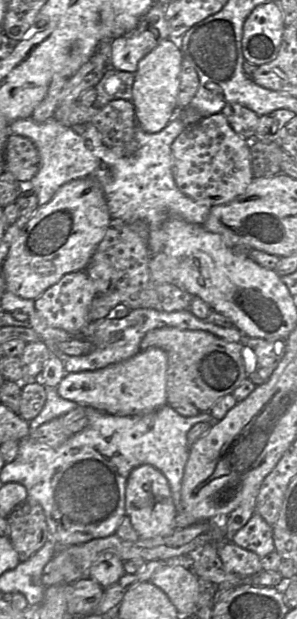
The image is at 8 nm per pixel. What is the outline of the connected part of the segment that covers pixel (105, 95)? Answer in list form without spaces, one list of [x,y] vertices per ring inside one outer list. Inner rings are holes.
[[[107,69],[103,78],[95,86],[97,98],[93,106],[100,108],[118,99],[132,101],[134,81],[135,73]]]

